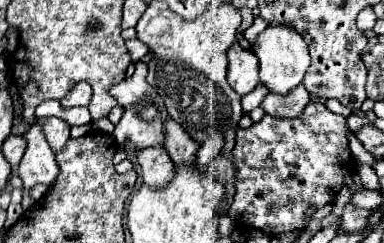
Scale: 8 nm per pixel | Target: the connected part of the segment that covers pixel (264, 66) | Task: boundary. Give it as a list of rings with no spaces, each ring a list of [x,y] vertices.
[[[267,25],[267,29],[257,35],[257,41],[251,45],[251,51],[259,59],[261,83],[269,91],[279,93],[279,95],[287,95],[291,89],[295,89],[303,81],[303,75],[311,61],[307,43],[289,25]]]

